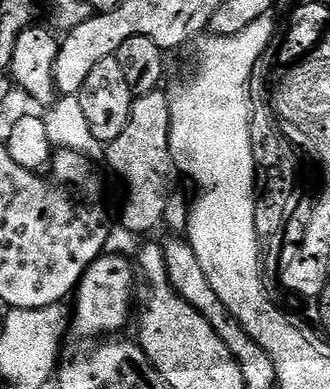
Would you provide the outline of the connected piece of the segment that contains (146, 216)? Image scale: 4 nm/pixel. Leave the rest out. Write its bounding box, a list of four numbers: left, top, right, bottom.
[107,88,174,233]

